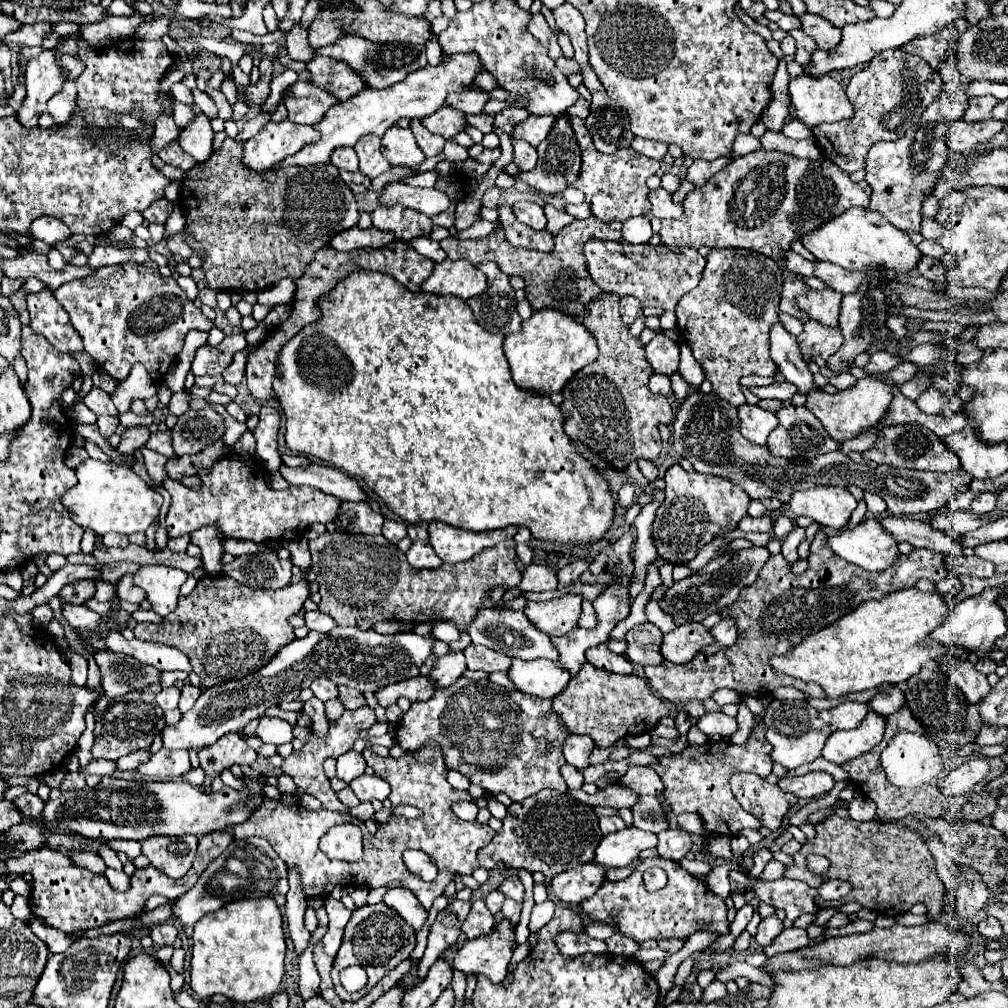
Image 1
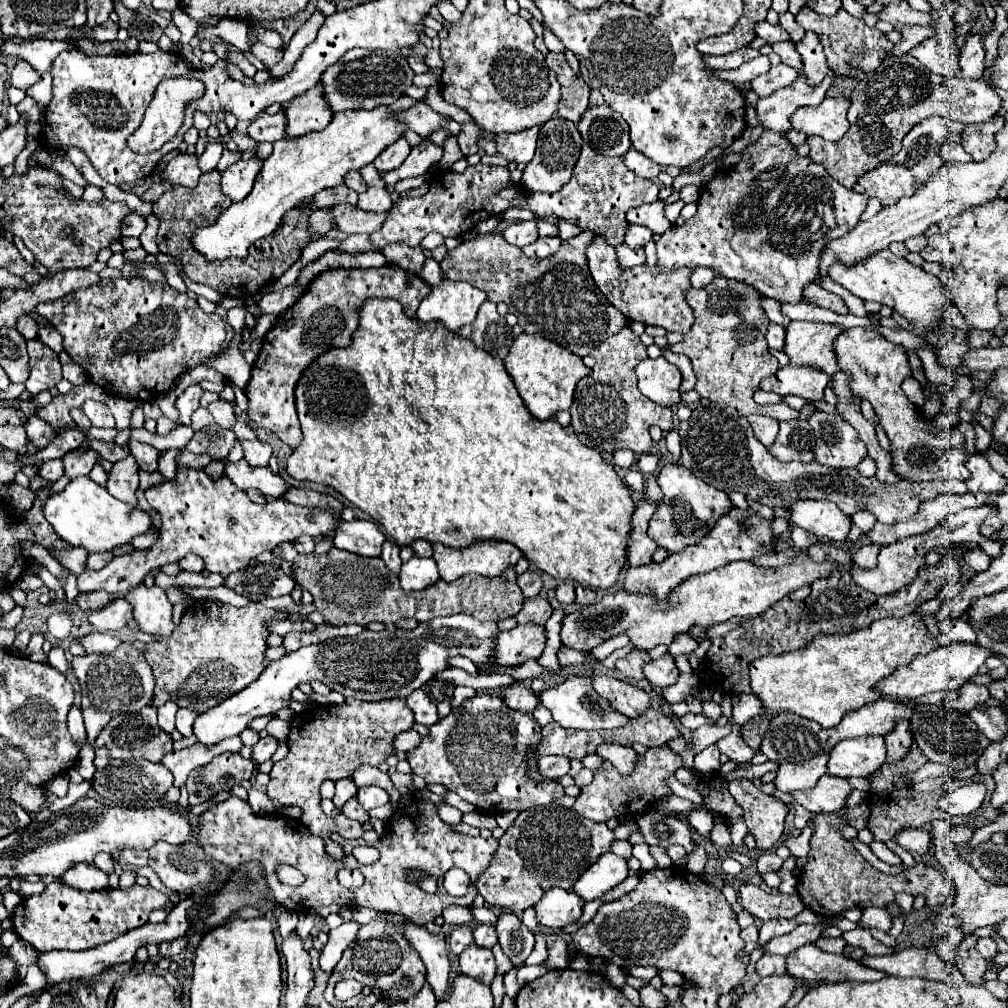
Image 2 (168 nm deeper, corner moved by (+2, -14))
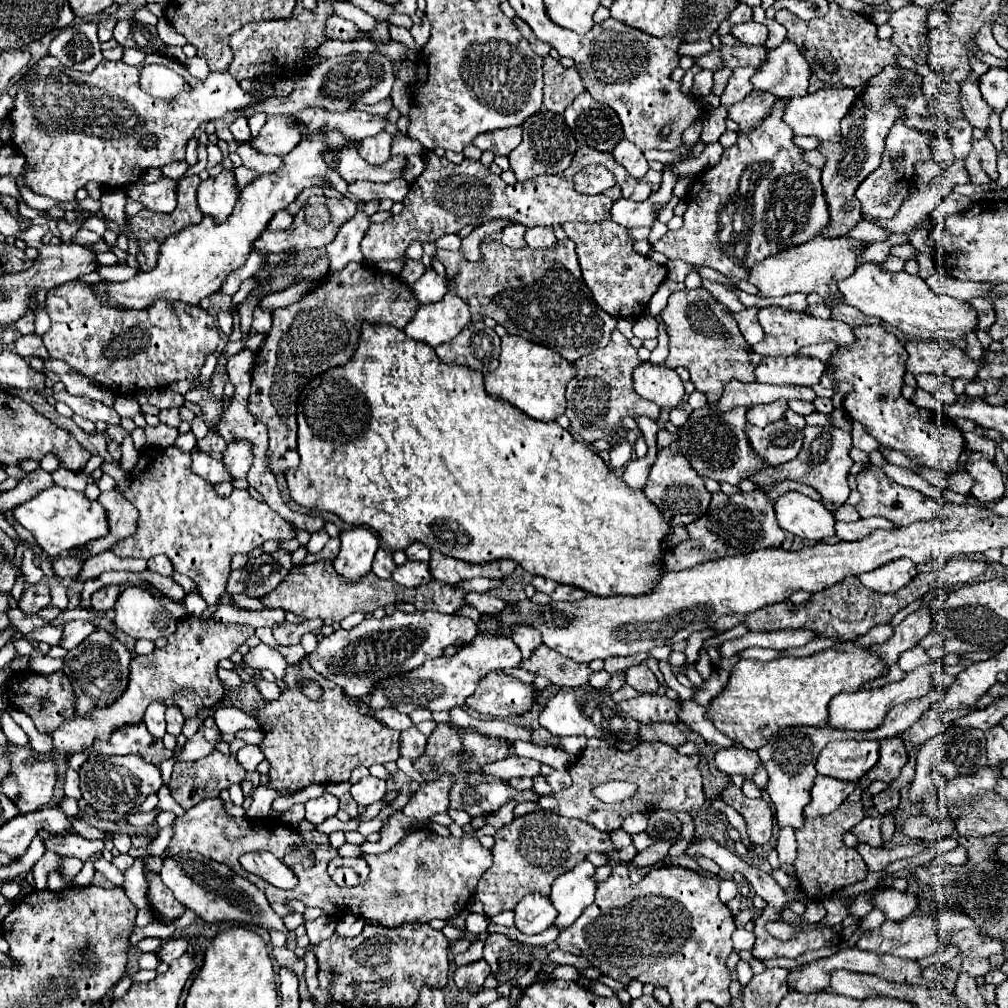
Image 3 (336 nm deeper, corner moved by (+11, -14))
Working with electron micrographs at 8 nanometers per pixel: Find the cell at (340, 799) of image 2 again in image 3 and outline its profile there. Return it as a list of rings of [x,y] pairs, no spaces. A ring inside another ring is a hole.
[[[323,793],[319,799],[313,799],[309,803],[305,803],[305,809],[307,809],[307,815],[305,819],[313,825],[319,825],[323,823],[327,817],[335,817],[337,811],[339,811],[339,799],[331,793]]]

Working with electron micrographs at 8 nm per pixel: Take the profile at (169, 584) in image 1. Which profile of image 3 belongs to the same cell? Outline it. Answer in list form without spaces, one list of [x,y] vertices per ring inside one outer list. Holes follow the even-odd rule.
[[[129,585],[121,591],[115,603],[115,623],[133,639],[161,639],[175,631],[177,621],[165,611],[159,601],[145,589]]]

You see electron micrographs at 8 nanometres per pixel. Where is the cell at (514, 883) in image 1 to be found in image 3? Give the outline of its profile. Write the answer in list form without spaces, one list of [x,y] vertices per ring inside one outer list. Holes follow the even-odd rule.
[[[489,933],[485,937],[483,959],[491,965],[491,973],[499,983],[513,981],[521,969],[519,947],[503,933]]]

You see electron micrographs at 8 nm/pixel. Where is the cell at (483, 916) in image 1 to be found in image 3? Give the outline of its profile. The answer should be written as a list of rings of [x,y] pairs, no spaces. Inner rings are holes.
[[[485,959],[473,961],[469,965],[461,965],[455,969],[453,981],[461,991],[469,991],[469,993],[479,993],[479,989],[483,987],[483,981],[489,975],[489,963],[485,963]]]

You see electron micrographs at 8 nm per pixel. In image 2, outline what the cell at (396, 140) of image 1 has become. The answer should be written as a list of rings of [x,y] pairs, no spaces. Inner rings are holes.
[[[402,137],[402,139],[398,139],[398,141],[394,141],[390,147],[386,147],[386,151],[382,151],[378,157],[376,157],[376,161],[374,161],[374,167],[378,169],[378,171],[392,171],[392,169],[398,169],[404,161],[406,161],[406,157],[410,155],[410,145],[408,145],[408,141]]]

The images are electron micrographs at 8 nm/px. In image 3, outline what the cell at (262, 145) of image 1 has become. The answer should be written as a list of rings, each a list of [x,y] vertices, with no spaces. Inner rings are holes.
[[[223,169],[217,177],[209,177],[199,185],[197,203],[203,215],[225,219],[239,199],[239,185],[233,169]]]

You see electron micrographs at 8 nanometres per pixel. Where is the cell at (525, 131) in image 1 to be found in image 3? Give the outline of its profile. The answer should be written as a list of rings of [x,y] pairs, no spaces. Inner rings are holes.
[[[521,127],[489,131],[485,135],[477,135],[477,139],[473,139],[473,145],[481,151],[491,151],[493,155],[509,155],[521,143],[521,135]]]

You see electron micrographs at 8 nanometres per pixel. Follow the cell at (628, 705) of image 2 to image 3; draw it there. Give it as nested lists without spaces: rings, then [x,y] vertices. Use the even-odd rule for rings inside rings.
[[[641,695],[635,699],[619,701],[619,707],[639,723],[677,723],[679,703],[667,699],[665,695]]]

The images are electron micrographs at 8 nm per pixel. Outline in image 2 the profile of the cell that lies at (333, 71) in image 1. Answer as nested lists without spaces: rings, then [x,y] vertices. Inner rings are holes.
[[[322,83],[290,101],[284,107],[284,113],[288,139],[296,139],[312,131],[322,131],[332,119],[332,111],[328,109],[326,99],[322,95]]]

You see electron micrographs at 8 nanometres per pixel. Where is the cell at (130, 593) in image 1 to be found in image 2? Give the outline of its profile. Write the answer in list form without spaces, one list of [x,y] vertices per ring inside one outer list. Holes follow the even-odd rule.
[[[116,597],[110,603],[110,607],[100,609],[100,611],[92,611],[88,615],[88,623],[94,627],[94,631],[100,631],[100,633],[104,633],[104,631],[118,631],[130,619],[132,619],[132,607],[122,597]]]

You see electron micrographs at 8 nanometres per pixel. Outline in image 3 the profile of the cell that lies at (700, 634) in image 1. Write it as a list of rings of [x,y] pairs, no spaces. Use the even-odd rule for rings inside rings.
[[[643,663],[629,667],[629,671],[625,673],[625,677],[627,677],[627,683],[629,683],[631,687],[635,687],[637,691],[641,691],[641,693],[657,693],[657,689],[659,689],[657,677],[655,677],[653,671],[651,671],[647,665],[643,665]]]

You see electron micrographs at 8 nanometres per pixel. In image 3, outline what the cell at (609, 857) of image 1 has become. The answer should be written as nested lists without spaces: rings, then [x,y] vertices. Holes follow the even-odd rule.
[[[585,861],[555,879],[551,901],[559,911],[555,919],[559,929],[567,929],[583,913],[583,909],[593,903],[597,891],[595,871],[597,867],[591,861]]]

